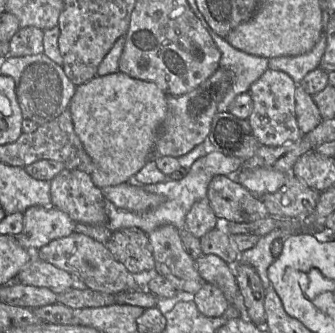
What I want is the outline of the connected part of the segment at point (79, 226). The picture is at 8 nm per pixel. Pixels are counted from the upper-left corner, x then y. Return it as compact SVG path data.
M218 150L209 152L198 158L190 167L187 175L180 180L167 180L165 182L155 184L140 185L145 191L161 195L166 198L166 201L160 206L143 213L135 213L125 209L120 209L105 198L105 207L108 218L107 222L102 225L76 223L74 231L76 233L87 235L102 244L107 243L113 232L125 228L137 227L149 234L160 226L170 224L180 231L185 228L186 215L192 205L197 201L207 199L208 187L213 177L216 175L227 176L228 174L236 174L243 161L244 160L238 157L225 155Z

